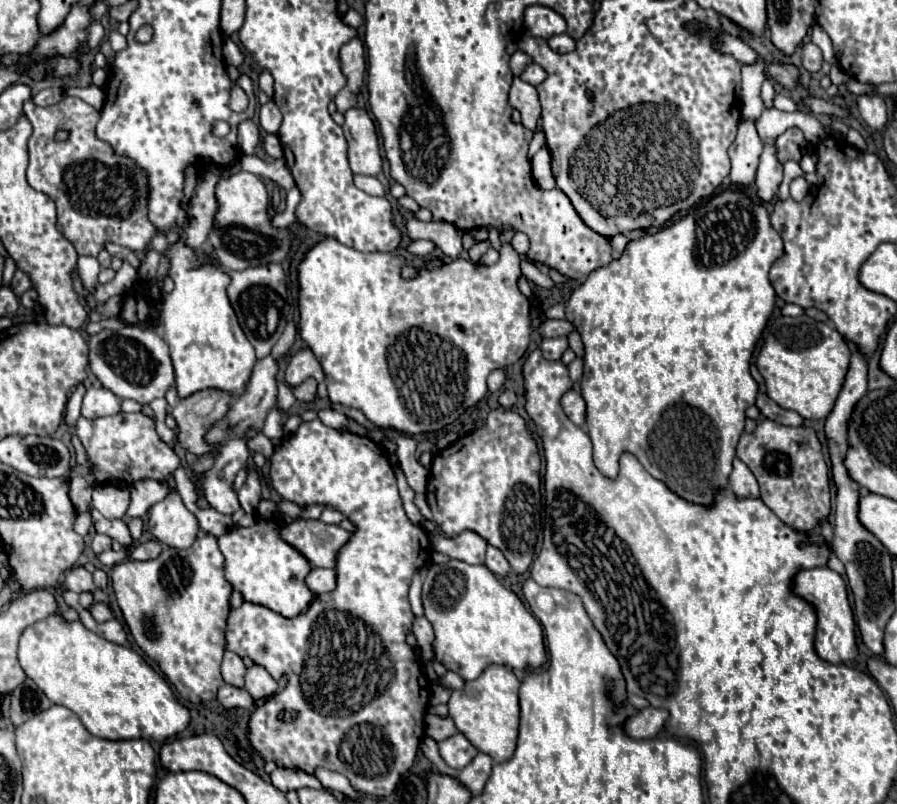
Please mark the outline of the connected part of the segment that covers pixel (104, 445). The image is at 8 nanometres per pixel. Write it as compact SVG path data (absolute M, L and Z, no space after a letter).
M115 414L97 420L79 418L79 440L83 442L89 460L93 462L93 476L99 484L115 484L119 488L131 486L137 480L153 478L165 482L179 466L179 458L171 446L159 440L155 422L143 414Z

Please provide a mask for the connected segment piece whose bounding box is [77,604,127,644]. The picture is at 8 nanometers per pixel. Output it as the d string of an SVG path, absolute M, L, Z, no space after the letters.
M77 604L77 610L79 610L79 616L81 616L83 626L89 628L91 632L95 632L95 634L99 634L101 638L105 638L105 640L109 640L109 642L115 642L115 644L125 644L125 642L127 642L127 634L125 634L123 626L121 626L115 618L103 622L103 624L97 624L97 622L91 618L89 610L81 608L79 604Z

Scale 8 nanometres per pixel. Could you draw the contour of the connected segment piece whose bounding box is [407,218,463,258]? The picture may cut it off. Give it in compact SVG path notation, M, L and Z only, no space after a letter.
M409 218L407 232L413 240L421 240L421 238L433 240L443 250L443 254L449 258L457 258L463 252L463 242L461 242L463 232L453 224L421 222L417 218Z

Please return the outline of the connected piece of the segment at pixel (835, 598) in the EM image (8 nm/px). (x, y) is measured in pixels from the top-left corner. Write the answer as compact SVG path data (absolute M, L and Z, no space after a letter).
M831 568L801 570L795 576L795 594L811 602L817 610L817 636L815 636L817 654L831 664L851 662L857 656L857 638L855 638L853 610L847 600L845 580Z

